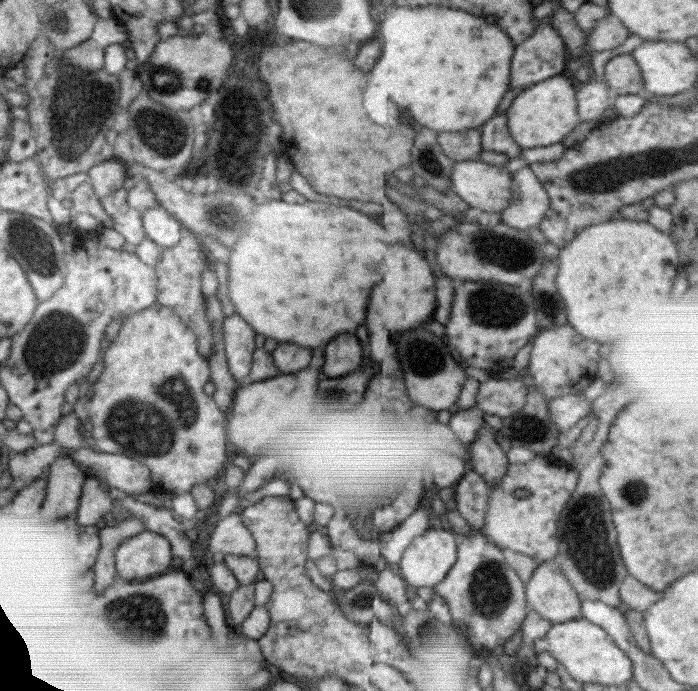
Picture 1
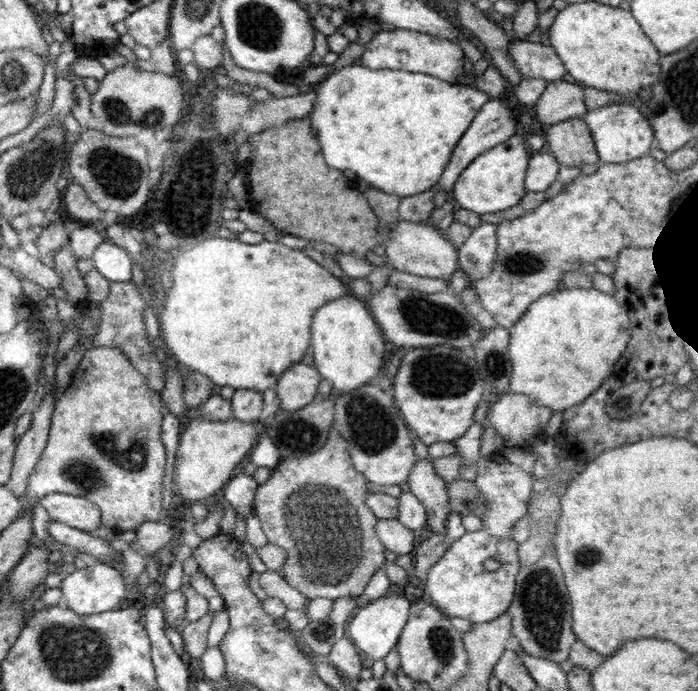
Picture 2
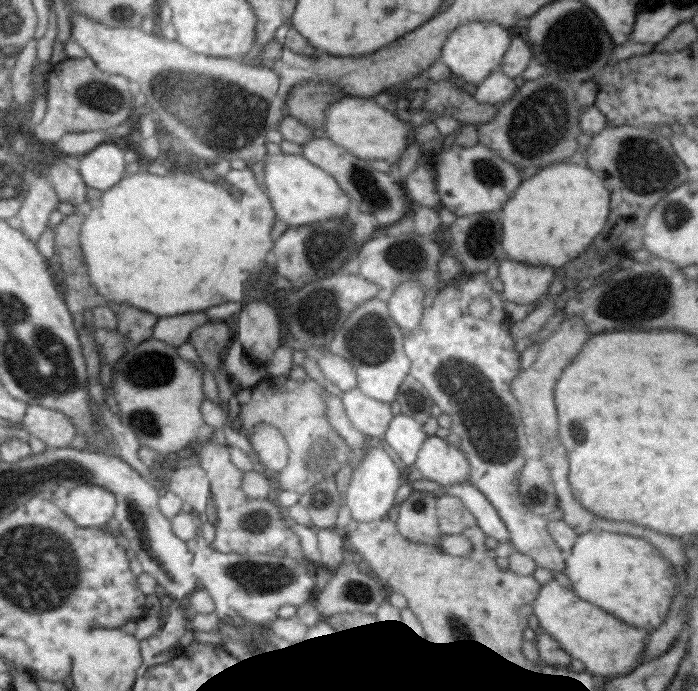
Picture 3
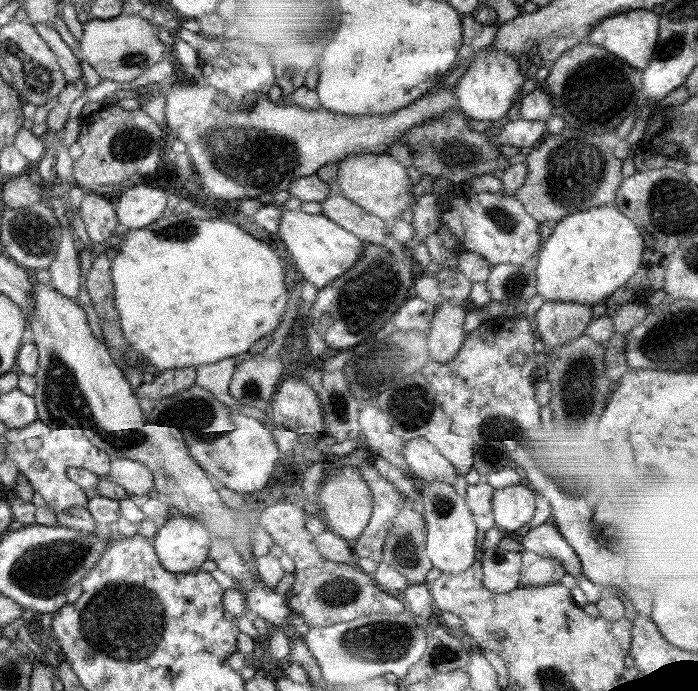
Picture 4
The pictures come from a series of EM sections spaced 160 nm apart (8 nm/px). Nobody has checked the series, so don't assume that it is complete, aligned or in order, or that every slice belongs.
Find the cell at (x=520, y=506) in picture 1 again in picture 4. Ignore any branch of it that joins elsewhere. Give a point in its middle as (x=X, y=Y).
(x=513, y=506)

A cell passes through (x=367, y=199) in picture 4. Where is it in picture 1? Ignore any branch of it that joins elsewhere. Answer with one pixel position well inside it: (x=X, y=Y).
(x=486, y=187)

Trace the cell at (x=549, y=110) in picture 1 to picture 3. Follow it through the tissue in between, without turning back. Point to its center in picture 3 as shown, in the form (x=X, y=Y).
(x=472, y=51)

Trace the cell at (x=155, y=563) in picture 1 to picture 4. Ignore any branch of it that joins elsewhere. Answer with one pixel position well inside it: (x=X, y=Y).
(x=182, y=545)

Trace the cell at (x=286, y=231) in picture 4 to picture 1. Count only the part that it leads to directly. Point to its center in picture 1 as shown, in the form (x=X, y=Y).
(x=402, y=293)

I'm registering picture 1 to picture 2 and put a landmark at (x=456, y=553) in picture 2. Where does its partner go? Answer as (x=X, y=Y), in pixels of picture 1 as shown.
(x=501, y=480)

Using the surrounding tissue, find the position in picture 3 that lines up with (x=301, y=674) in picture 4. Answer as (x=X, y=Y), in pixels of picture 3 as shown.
(x=208, y=605)

